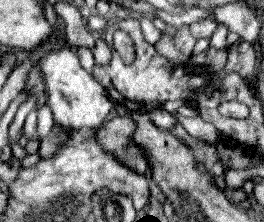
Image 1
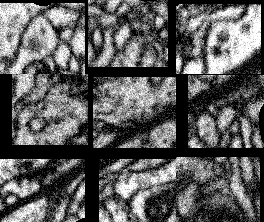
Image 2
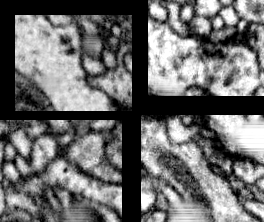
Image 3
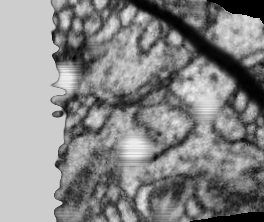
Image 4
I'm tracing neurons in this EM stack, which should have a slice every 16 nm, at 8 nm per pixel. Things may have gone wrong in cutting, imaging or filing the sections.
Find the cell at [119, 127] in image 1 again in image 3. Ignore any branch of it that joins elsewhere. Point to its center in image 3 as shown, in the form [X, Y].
[89, 154]

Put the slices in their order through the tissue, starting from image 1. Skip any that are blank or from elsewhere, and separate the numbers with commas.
1, 4, 2, 3

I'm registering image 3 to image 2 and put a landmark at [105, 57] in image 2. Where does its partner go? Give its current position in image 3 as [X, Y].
[178, 27]

